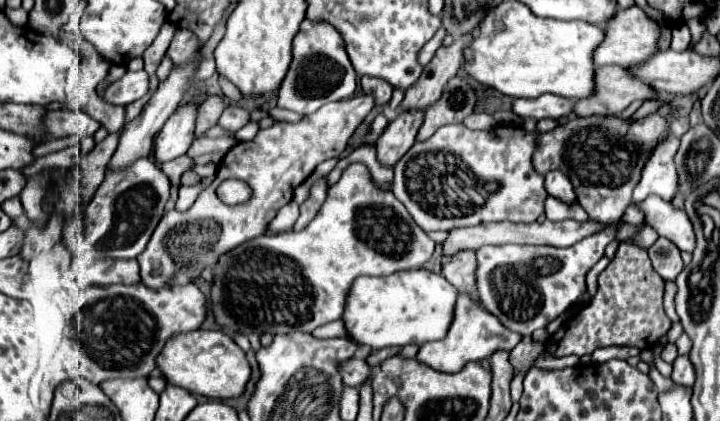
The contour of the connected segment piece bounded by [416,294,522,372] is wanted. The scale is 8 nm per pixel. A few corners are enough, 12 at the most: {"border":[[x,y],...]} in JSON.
{"border":[[470,294],[446,338],[416,358],[440,372],[510,352],[520,340]]}

